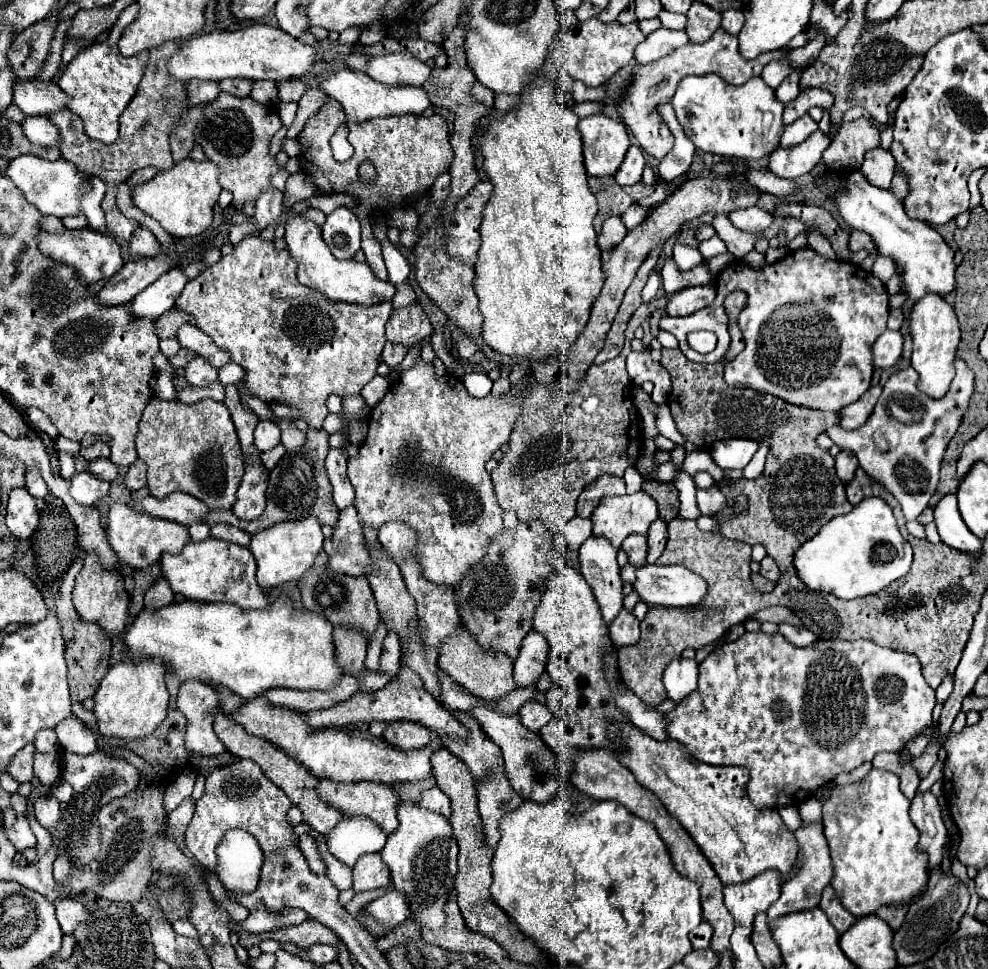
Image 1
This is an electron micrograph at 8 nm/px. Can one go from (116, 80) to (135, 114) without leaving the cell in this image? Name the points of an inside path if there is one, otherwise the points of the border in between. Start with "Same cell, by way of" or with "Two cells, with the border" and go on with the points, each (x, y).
Two cells, with the border (109, 144), (114, 143), (118, 138), (120, 115), (124, 112), (124, 109), (127, 109), (128, 103), (136, 94), (146, 65)

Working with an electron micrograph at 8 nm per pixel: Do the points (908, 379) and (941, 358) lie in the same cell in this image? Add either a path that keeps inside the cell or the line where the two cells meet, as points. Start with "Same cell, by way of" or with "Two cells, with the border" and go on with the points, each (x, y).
Two cells, with the border (911, 366), (918, 372), (920, 391), (934, 399), (939, 399), (949, 391), (953, 374), (955, 374), (953, 364), (955, 358), (957, 358)

